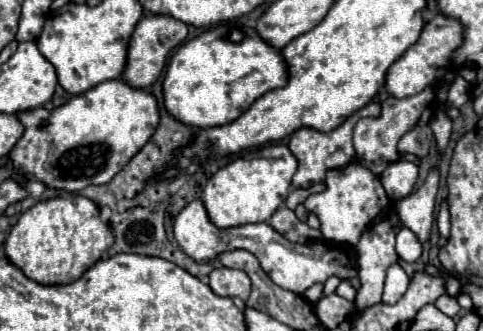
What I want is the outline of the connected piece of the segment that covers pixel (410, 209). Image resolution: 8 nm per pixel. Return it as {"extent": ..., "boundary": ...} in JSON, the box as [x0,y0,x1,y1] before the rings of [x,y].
{"extent":[395,167,439,241],"boundary":[[[433,167],[415,195],[407,195],[395,201],[399,221],[403,223],[403,227],[409,227],[419,237],[419,241],[427,241],[429,237],[433,225],[437,187],[439,187],[439,169]]]}

